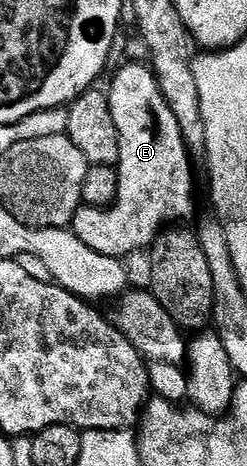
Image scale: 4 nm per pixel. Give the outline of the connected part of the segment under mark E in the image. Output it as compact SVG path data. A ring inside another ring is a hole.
M122 65L116 71L113 83L107 90L110 114L117 129L120 161L117 162L117 196L104 208L88 204L82 205L73 218L72 231L95 252L112 258L128 259L128 254L136 250L144 251L152 247L157 235L170 224L181 224L184 218L193 214L193 166L189 163L191 153L181 135L179 120L169 107L164 92L160 88L156 74L148 65Z

